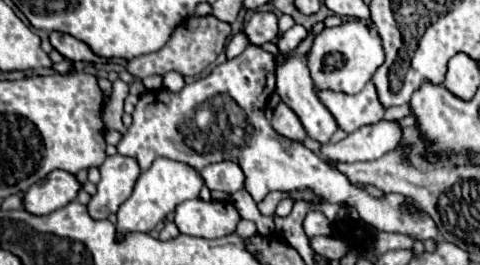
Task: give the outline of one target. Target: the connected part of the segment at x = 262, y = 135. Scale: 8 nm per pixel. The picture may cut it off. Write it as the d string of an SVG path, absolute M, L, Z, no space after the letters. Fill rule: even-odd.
M251 45L239 57L217 65L209 75L187 83L179 93L171 93L163 87L145 91L135 105L131 127L117 143L117 151L121 155L135 157L143 171L147 171L157 157L181 161L195 169L203 169L205 165L215 161L233 159L243 169L247 179L245 189L255 199L255 203L263 201L269 191L311 191L327 203L357 209L361 219L377 231L403 233L417 241L437 241L439 231L433 219L423 211L407 213L403 209L407 201L403 195L385 193L383 197L373 197L365 189L353 185L347 175L335 169L331 163L319 159L313 151L303 147L303 143L283 139L283 135L279 135L271 127L271 123L265 119L265 107L269 103L269 97L275 93L275 67L277 63L273 53L261 51L259 47ZM203 101L207 101L203 107L213 113L211 125L205 131L201 131L193 119L187 121L187 117L193 117L193 111Z

